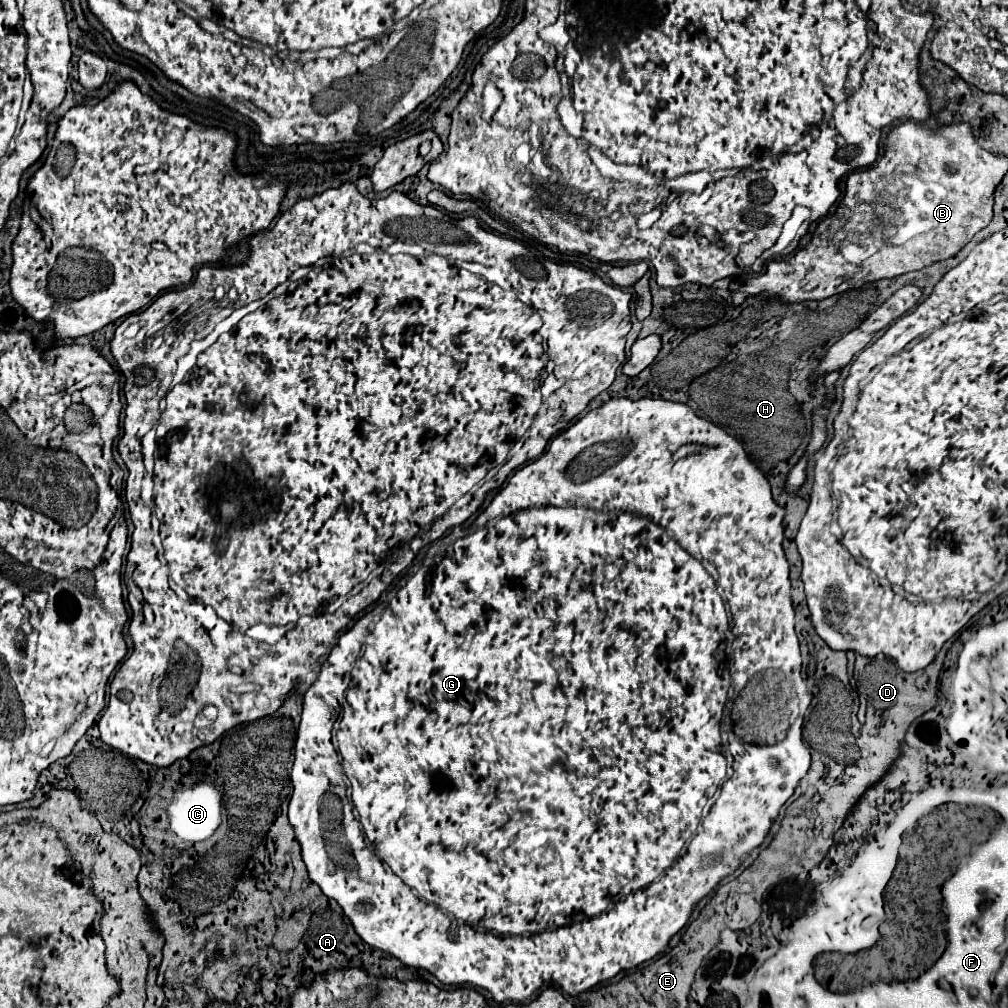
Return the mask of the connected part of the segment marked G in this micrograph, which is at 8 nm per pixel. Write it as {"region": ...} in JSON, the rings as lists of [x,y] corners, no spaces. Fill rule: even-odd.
{"region":[[[643,397],[643,399],[639,399],[639,401],[631,401],[631,399],[611,399],[611,401],[609,401],[609,403],[605,403],[605,405],[601,405],[601,407],[597,407],[597,409],[593,409],[593,411],[589,411],[589,413],[587,413],[587,415],[585,415],[585,417],[581,417],[581,419],[579,419],[579,421],[577,421],[577,423],[573,423],[573,425],[571,425],[571,427],[567,427],[567,429],[565,429],[565,431],[563,431],[563,433],[561,433],[561,435],[557,435],[557,437],[555,437],[555,439],[553,439],[553,441],[551,441],[551,445],[549,445],[549,449],[547,449],[547,453],[543,453],[543,455],[541,455],[541,457],[539,457],[539,459],[537,459],[537,461],[533,461],[533,463],[529,463],[529,465],[525,465],[525,467],[521,467],[521,469],[517,469],[517,471],[515,471],[515,473],[513,473],[513,475],[511,475],[511,477],[509,477],[509,479],[507,479],[507,483],[505,483],[505,487],[503,487],[503,489],[499,489],[499,493],[497,493],[497,495],[495,495],[495,499],[493,499],[493,501],[491,501],[491,503],[489,503],[489,507],[487,507],[487,509],[485,509],[485,511],[483,511],[483,513],[479,513],[479,515],[477,515],[477,519],[475,519],[475,521],[473,521],[473,529],[477,529],[477,531],[475,531],[475,533],[469,533],[469,535],[465,535],[465,537],[461,537],[461,539],[457,539],[457,541],[453,541],[453,543],[451,543],[451,545],[449,545],[449,547],[447,547],[447,549],[445,549],[445,551],[443,551],[443,553],[441,553],[441,555],[439,555],[439,557],[435,557],[435,561],[433,561],[433,567],[429,567],[429,569],[427,569],[427,567],[421,567],[421,569],[419,569],[419,571],[417,571],[417,573],[415,573],[415,575],[411,575],[411,577],[409,577],[409,579],[407,579],[407,583],[405,583],[405,585],[403,585],[403,587],[401,587],[401,589],[399,589],[399,593],[397,593],[397,595],[395,595],[395,597],[393,597],[393,599],[391,599],[391,603],[389,603],[389,607],[387,607],[387,609],[385,609],[385,613],[383,613],[383,617],[381,617],[381,619],[379,619],[379,623],[377,623],[377,625],[375,625],[375,629],[373,629],[373,631],[371,631],[371,633],[369,633],[369,632],[370,632],[370,631],[369,631],[369,629],[368,629],[368,627],[369,627],[369,624],[370,624],[370,623],[371,623],[371,622],[372,622],[372,612],[370,612],[370,613],[368,613],[368,614],[366,614],[366,615],[365,615],[365,616],[364,616],[364,617],[362,617],[362,618],[361,618],[361,619],[359,619],[359,620],[358,620],[358,621],[357,621],[357,622],[356,622],[356,623],[355,623],[355,624],[354,624],[354,625],[353,625],[353,626],[352,626],[352,627],[353,627],[353,629],[352,629],[352,627],[351,627],[351,628],[350,628],[350,629],[349,629],[349,630],[348,630],[348,631],[347,631],[347,632],[345,632],[345,635],[343,635],[343,637],[341,637],[341,639],[339,639],[339,643],[341,643],[341,645],[342,645],[342,647],[341,647],[341,645],[339,645],[339,643],[337,643],[337,645],[335,645],[335,647],[333,647],[333,651],[331,651],[331,655],[329,655],[329,657],[327,657],[327,661],[325,661],[325,663],[323,663],[323,667],[321,667],[321,675],[319,675],[319,679],[317,679],[317,681],[315,681],[315,683],[313,683],[313,684],[312,684],[312,685],[311,685],[311,687],[310,687],[310,688],[309,688],[309,689],[308,689],[308,690],[307,690],[307,691],[306,691],[306,692],[305,692],[305,693],[304,693],[304,694],[303,694],[303,715],[301,715],[301,725],[299,725],[299,733],[297,733],[297,741],[295,741],[295,763],[293,763],[293,771],[291,771],[291,781],[293,781],[293,795],[291,795],[291,803],[289,803],[289,821],[291,821],[291,825],[293,825],[293,829],[295,829],[295,835],[297,835],[297,841],[299,841],[299,843],[301,843],[301,855],[303,855],[303,861],[305,861],[305,865],[307,865],[307,871],[309,871],[309,877],[311,877],[311,879],[313,879],[313,881],[315,881],[315,883],[317,883],[317,885],[319,885],[319,887],[321,887],[321,891],[323,891],[323,893],[325,893],[325,895],[327,895],[327,897],[329,897],[329,899],[335,899],[335,901],[337,901],[337,903],[339,903],[339,905],[341,905],[341,907],[343,907],[343,911],[345,911],[345,915],[347,915],[347,917],[349,917],[349,919],[351,919],[351,923],[353,923],[353,927],[355,927],[355,931],[357,931],[357,933],[359,933],[359,935],[361,935],[361,939],[365,939],[365,943],[369,943],[369,945],[371,945],[371,947],[375,947],[375,949],[381,949],[381,951],[385,951],[385,953],[391,953],[391,955],[393,955],[393,957],[397,957],[397,959],[399,959],[399,961],[401,961],[401,963],[403,963],[403,965],[409,965],[409,967],[419,967],[419,969],[427,969],[427,971],[429,971],[429,973],[431,973],[431,975],[433,975],[433,977],[437,977],[437,979],[439,979],[439,981],[441,981],[441,983],[445,983],[445,985],[467,985],[467,983],[469,983],[469,985],[473,985],[473,987],[479,987],[479,989],[485,989],[485,991],[487,991],[487,993],[489,993],[489,995],[491,995],[491,999],[493,999],[493,1001],[495,1001],[495,1003],[499,1003],[499,1005],[501,1005],[501,1003],[513,1003],[513,1001],[515,1001],[515,1003],[523,1003],[523,1001],[527,1001],[527,999],[529,999],[529,997],[531,997],[531,995],[535,995],[535,993],[537,993],[537,991],[541,991],[541,989],[543,989],[543,987],[545,987],[545,983],[553,983],[553,985],[557,985],[557,987],[561,987],[561,989],[563,989],[563,991],[565,991],[565,993],[567,993],[567,995],[573,995],[573,997],[575,997],[575,995],[579,995],[579,993],[583,993],[583,991],[587,991],[587,989],[591,989],[591,987],[595,987],[595,985],[597,985],[597,983],[603,983],[603,981],[609,981],[609,979],[613,979],[613,977],[615,977],[615,975],[617,975],[617,973],[619,973],[619,971],[625,971],[625,969],[635,969],[635,967],[637,967],[637,965],[641,965],[641,963],[645,963],[645,961],[649,961],[649,959],[653,959],[653,957],[655,957],[655,955],[657,955],[657,953],[661,953],[661,951],[665,951],[665,947],[667,947],[667,943],[669,943],[669,939],[671,939],[671,937],[673,937],[673,935],[675,935],[675,933],[677,933],[677,931],[679,931],[679,929],[681,929],[681,927],[683,927],[683,925],[685,925],[685,923],[687,923],[687,919],[689,919],[689,915],[691,915],[691,911],[693,911],[693,907],[695,907],[695,903],[697,903],[697,901],[699,901],[699,899],[703,899],[703,897],[705,897],[705,895],[707,895],[707,893],[709,893],[709,891],[711,891],[711,889],[713,889],[713,887],[715,887],[715,885],[717,885],[717,883],[719,883],[719,881],[721,881],[721,879],[723,879],[723,877],[727,877],[727,875],[731,875],[731,873],[733,873],[733,871],[735,871],[735,869],[737,869],[737,867],[739,867],[739,865],[741,865],[741,861],[743,861],[743,859],[745,859],[745,857],[747,857],[747,855],[749,855],[749,853],[751,853],[751,851],[753,851],[753,849],[755,849],[755,847],[759,847],[759,845],[761,845],[761,843],[763,843],[763,839],[765,839],[765,835],[767,835],[767,831],[769,831],[769,827],[771,827],[771,823],[773,823],[773,821],[775,821],[775,819],[777,819],[777,813],[779,813],[779,809],[781,809],[781,805],[783,805],[783,803],[785,803],[785,801],[787,801],[787,799],[789,799],[789,797],[791,797],[791,795],[793,795],[793,791],[795,791],[795,787],[797,787],[797,783],[799,783],[799,781],[801,781],[801,777],[803,777],[803,775],[805,775],[805,773],[807,773],[807,769],[809,769],[809,765],[811,765],[811,757],[809,757],[809,749],[807,749],[807,747],[805,747],[805,745],[803,745],[803,739],[801,739],[801,727],[799,727],[799,731],[797,731],[797,733],[787,733],[787,737],[785,737],[785,739],[783,739],[783,741],[779,741],[779,743],[775,743],[775,745],[753,745],[753,743],[743,743],[743,741],[741,741],[741,739],[737,739],[737,737],[735,737],[735,735],[733,735],[733,733],[729,733],[729,743],[728,743],[728,742],[723,742],[723,743],[722,743],[722,745],[721,745],[721,735],[719,735],[719,725],[721,725],[721,717],[723,717],[723,707],[725,707],[725,701],[727,701],[727,689],[729,689],[729,673],[730,673],[730,677],[731,677],[731,686],[730,686],[730,688],[731,688],[731,687],[733,687],[733,689],[735,689],[735,691],[739,691],[739,689],[741,689],[741,687],[743,687],[743,685],[745,685],[745,683],[747,683],[747,679],[749,679],[749,677],[753,677],[753,675],[755,675],[755,673],[757,673],[757,669],[781,669],[781,673],[783,673],[783,675],[785,675],[785,677],[787,677],[787,679],[791,679],[791,681],[793,681],[793,687],[795,687],[795,691],[797,691],[797,695],[801,695],[801,697],[803,697],[803,699],[805,699],[805,683],[803,683],[803,679],[801,679],[801,653],[799,653],[799,639],[798,639],[798,637],[797,637],[797,633],[795,633],[795,627],[793,627],[793,617],[795,617],[795,611],[793,611],[793,607],[791,607],[791,593],[789,593],[789,591],[791,591],[791,583],[789,583],[789,565],[787,565],[787,559],[785,559],[785,553],[783,553],[783,547],[781,547],[781,541],[783,541],[783,525],[781,525],[781,521],[783,521],[783,515],[785,515],[785,511],[783,511],[783,509],[781,509],[781,507],[779,507],[779,505],[777,505],[777,503],[775,503],[775,501],[773,501],[773,495],[771,495],[771,487],[769,487],[769,481],[767,481],[767,479],[765,479],[765,475],[763,475],[763,473],[761,473],[761,471],[759,471],[759,469],[757,469],[757,467],[755,467],[755,465],[753,465],[753,463],[751,463],[751,459],[749,459],[749,457],[747,457],[747,453],[745,453],[745,451],[743,451],[743,445],[741,445],[741,443],[739,443],[739,441],[735,441],[735,439],[733,439],[733,437],[731,437],[731,435],[727,435],[727,433],[725,433],[725,431],[723,431],[723,429],[719,429],[719,427],[715,427],[715,425],[713,425],[713,423],[709,423],[709,421],[705,421],[705,419],[701,419],[701,417],[697,417],[697,415],[695,415],[695,413],[693,413],[693,409],[691,409],[691,407],[689,407],[689,405],[683,405],[683,403],[673,403],[673,401],[665,401],[665,399],[649,399],[649,397]],[[685,439],[705,439],[705,441],[707,441],[707,445],[709,445],[709,451],[705,451],[705,453],[697,453],[697,455],[689,455],[689,457],[685,457],[685,459],[679,459],[679,461],[673,461],[673,451],[675,451],[675,447],[679,447],[679,445],[683,445],[683,443],[685,443]],[[366,636],[367,636],[367,643],[365,643],[365,645],[367,645],[367,647],[365,647],[365,653],[363,653],[363,657],[361,657],[361,659],[359,659],[359,661],[357,661],[357,659],[358,659],[358,658],[359,658],[359,656],[360,656],[360,655],[361,655],[361,650],[362,650],[362,647],[363,647],[363,646],[364,646],[364,645],[363,645],[363,643],[361,643],[361,642],[362,642],[362,641],[363,641],[363,639],[364,639],[364,638],[365,638],[365,637],[366,637]],[[341,703],[345,703],[345,715],[343,715],[343,721],[341,721],[341,729],[339,729],[339,733],[337,733],[337,739],[339,739],[339,753],[341,753],[341,757],[343,757],[343,767],[341,767],[341,763],[339,763],[339,755],[337,755],[337,751],[335,751],[335,747],[333,747],[333,743],[331,743],[331,731],[333,731],[333,725],[335,725],[335,721],[337,721],[337,717],[339,717],[339,715],[341,715]],[[343,771],[345,771],[345,775],[347,775],[347,777],[349,777],[349,781],[351,781],[351,787],[353,787],[353,793],[351,793],[351,799],[353,799],[353,805],[355,805],[355,809],[357,809],[357,811],[359,811],[359,821],[361,821],[361,825],[359,825],[359,823],[357,823],[357,819],[355,819],[355,817],[353,817],[353,807],[351,807],[351,803],[349,803],[349,797],[347,797],[347,785],[345,785],[345,781],[343,781]],[[381,861],[385,861],[385,863],[387,863],[387,865],[389,865],[389,867],[391,867],[391,869],[393,869],[393,873],[387,873],[387,869],[385,869],[385,867],[383,867],[383,863],[381,863]],[[623,897],[627,897],[627,899],[625,899],[625,901],[621,901],[621,905],[615,905],[615,907],[613,907],[613,909],[609,909],[609,913],[607,913],[607,911],[605,911],[605,909],[607,909],[607,907],[609,907],[609,903],[613,903],[613,901],[619,901],[619,899],[623,899]],[[421,899],[427,899],[427,901],[431,901],[431,903],[437,903],[437,905],[439,905],[439,907],[443,907],[443,909],[445,909],[445,911],[449,911],[449,913],[453,913],[453,915],[455,915],[455,917],[457,917],[457,919],[463,919],[463,921],[465,921],[465,923],[469,923],[469,925],[471,925],[471,927],[485,927],[485,929],[495,929],[495,931],[499,931],[499,933],[505,933],[505,935],[511,935],[511,937],[505,937],[505,935],[493,935],[493,933],[489,933],[489,931],[479,931],[479,929],[471,929],[471,927],[459,927],[459,931],[457,931],[457,939],[455,939],[455,941],[451,941],[451,939],[449,939],[449,927],[451,927],[451,919],[449,919],[449,917],[445,917],[445,913],[441,913],[441,911],[439,911],[439,909],[437,909],[437,907],[433,907],[433,905],[427,905],[427,903],[425,903],[425,901],[421,901]]]}

